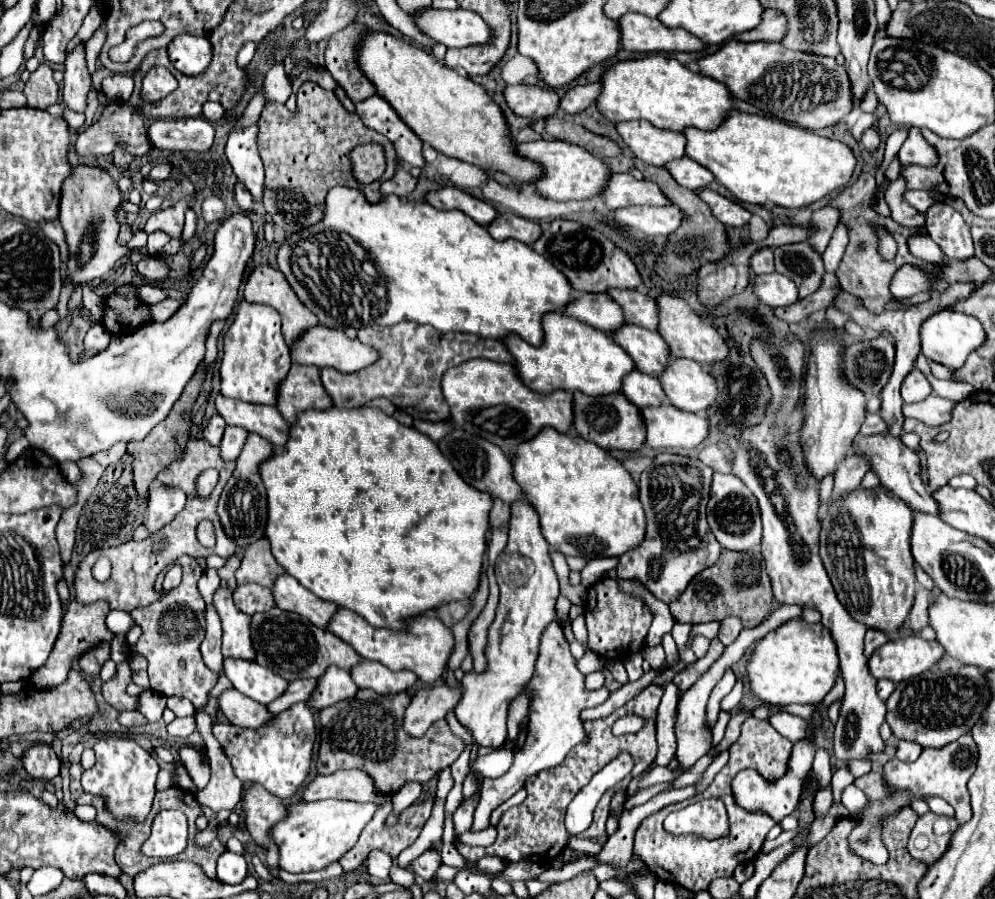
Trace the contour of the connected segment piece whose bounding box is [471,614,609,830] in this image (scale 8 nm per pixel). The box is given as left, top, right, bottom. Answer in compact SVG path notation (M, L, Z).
M555 614L555 620L551 620L551 624L545 628L541 636L539 654L535 662L535 674L525 684L525 692L531 692L533 698L529 704L525 732L521 732L515 742L515 762L505 776L497 780L493 778L483 780L481 798L475 808L471 830L485 830L489 826L491 812L497 806L501 806L505 800L509 800L525 784L529 776L535 776L543 770L551 770L559 766L573 746L587 742L587 734L583 732L583 722L579 714L583 708L599 706L609 698L609 690L605 686L599 690L585 688L585 676L577 668L577 662L569 650L569 640L563 634L563 624L557 614Z

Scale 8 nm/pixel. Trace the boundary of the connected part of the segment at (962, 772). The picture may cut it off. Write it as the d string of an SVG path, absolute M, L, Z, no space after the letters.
M971 734L961 736L959 740L947 744L941 750L931 750L925 748L921 752L921 756L907 764L901 762L897 758L893 758L883 774L885 774L885 782L895 788L895 790L909 790L915 798L925 798L925 796L939 796L945 802L949 802L955 808L955 820L959 824L971 820L971 804L969 804L969 792L967 792L967 782L975 772L975 762L977 762L977 746L971 738Z

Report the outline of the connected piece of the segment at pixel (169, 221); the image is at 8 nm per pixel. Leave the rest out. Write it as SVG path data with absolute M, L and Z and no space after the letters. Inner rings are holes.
M189 194L183 200L179 200L173 208L159 210L159 212L151 214L151 218L145 224L145 232L151 234L155 230L163 230L171 238L179 238L183 234L183 214L189 210L189 202L191 202L193 196L195 194Z

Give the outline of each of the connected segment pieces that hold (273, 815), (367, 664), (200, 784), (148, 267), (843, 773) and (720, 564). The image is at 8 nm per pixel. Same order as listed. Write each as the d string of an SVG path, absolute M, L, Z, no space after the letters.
M249 788L243 792L243 818L253 840L267 850L267 864L279 868L279 848L271 840L271 828L287 816L287 804L271 796L265 788Z
M363 660L351 670L351 676L359 688L371 688L379 694L399 694L411 690L417 676L411 670L393 672L387 666L371 660Z
M181 746L179 748L179 758L181 758L181 764L185 766L187 774L191 776L193 784L197 790L203 790L209 782L209 762L207 762L207 756L199 750L195 750L193 746Z
M149 256L139 262L139 274L143 278L153 278L153 280L165 280L169 274L169 266L163 262L159 256Z
M843 764L841 768L837 768L837 770L833 772L831 786L833 786L835 802L839 802L839 800L841 800L841 792L843 792L843 788L845 788L847 784L851 784L853 780L855 780L855 776L851 774L851 770L849 770L849 764Z
M759 548L747 552L723 550L719 560L711 568L695 576L687 586L687 590L677 598L677 602L669 604L669 608L677 622L699 624L699 622L723 620L727 616L737 616L743 628L755 628L769 614L771 600L773 600L771 582Z

